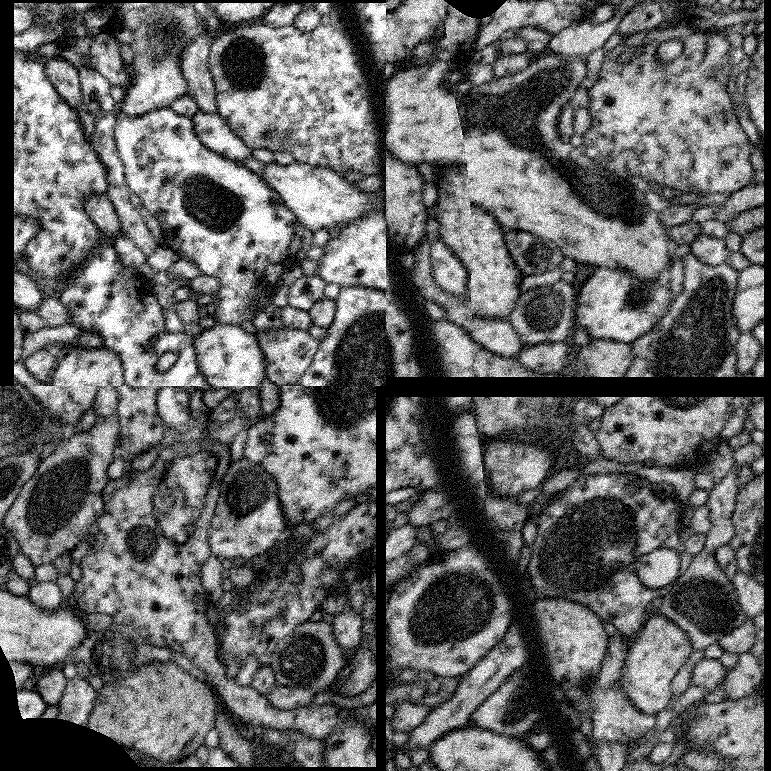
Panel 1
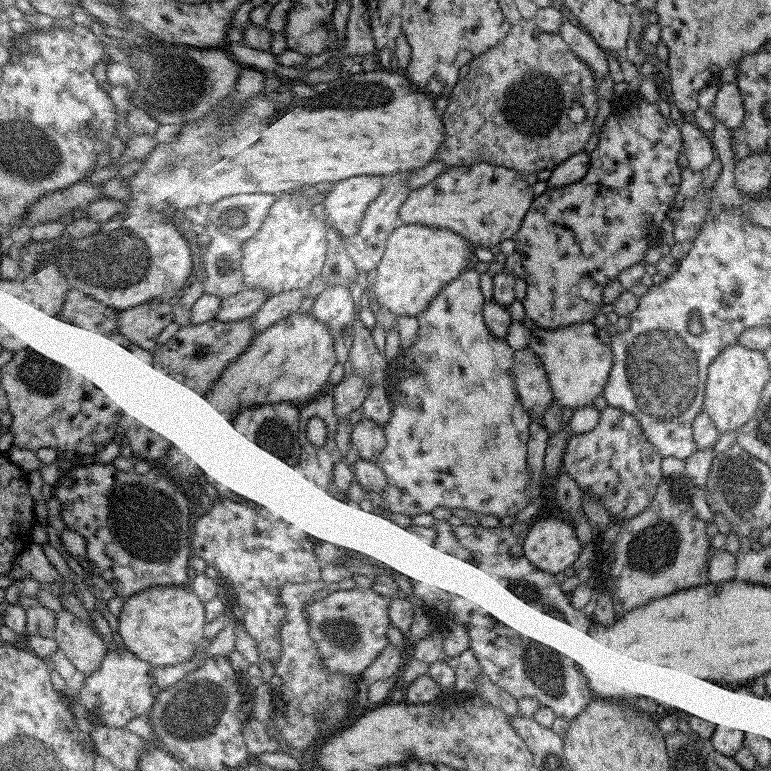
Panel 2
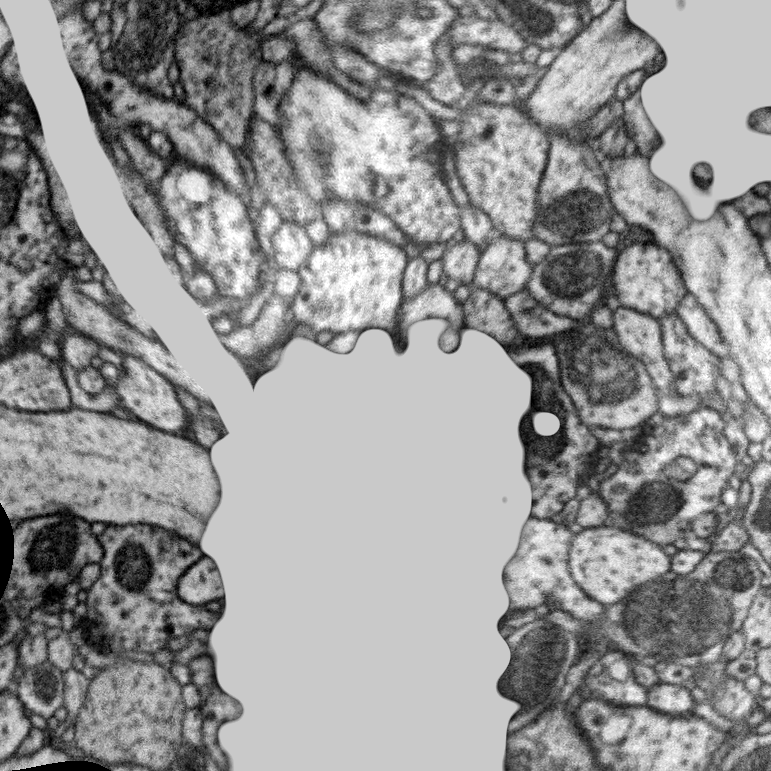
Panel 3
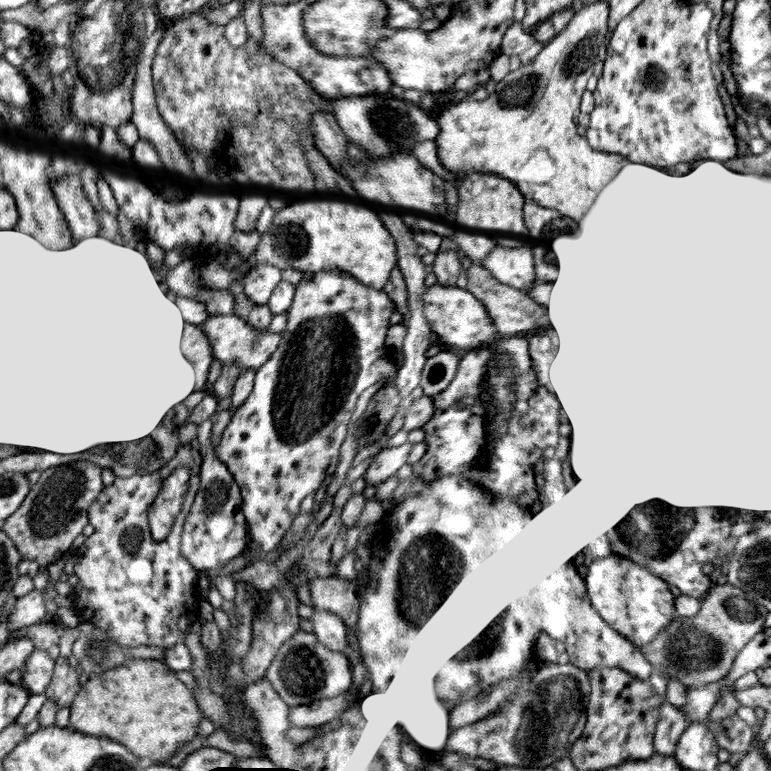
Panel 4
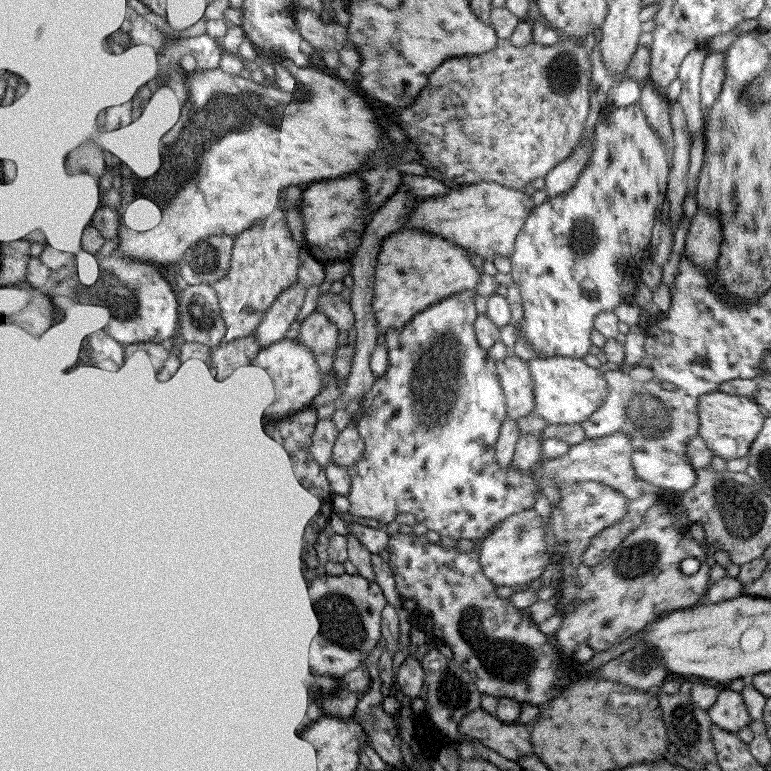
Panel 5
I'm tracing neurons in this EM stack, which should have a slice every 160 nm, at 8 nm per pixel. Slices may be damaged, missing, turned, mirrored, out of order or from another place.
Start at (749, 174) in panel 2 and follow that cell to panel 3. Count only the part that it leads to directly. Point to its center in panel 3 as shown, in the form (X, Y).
(86, 316)

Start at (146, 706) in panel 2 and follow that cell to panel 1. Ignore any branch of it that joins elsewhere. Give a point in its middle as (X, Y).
(612, 720)

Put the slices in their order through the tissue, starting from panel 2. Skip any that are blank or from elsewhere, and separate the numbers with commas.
2, 5, 1, 4, 3

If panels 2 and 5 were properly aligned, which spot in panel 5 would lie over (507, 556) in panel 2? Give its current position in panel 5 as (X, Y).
(462, 567)

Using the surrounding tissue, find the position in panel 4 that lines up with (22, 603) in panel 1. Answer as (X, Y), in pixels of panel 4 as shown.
(13, 600)

